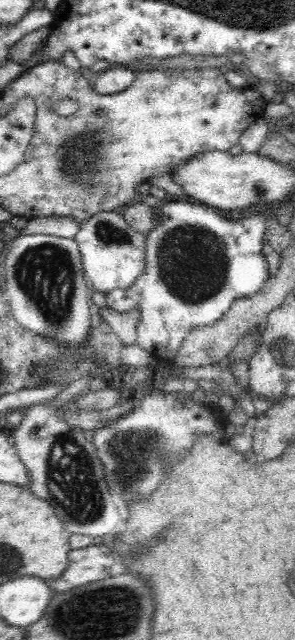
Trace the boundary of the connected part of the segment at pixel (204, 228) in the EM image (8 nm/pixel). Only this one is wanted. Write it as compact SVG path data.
M172 198L159 202L153 209L160 221L145 234L144 273L126 289L111 289L105 295L105 300L111 312L126 314L137 310L141 313L136 328L136 343L151 353L156 363L161 363L172 360L183 339L193 329L213 325L230 310L235 300L259 292L270 274L266 256L262 251L266 232L266 217L262 212L233 220L226 213L212 207Z

